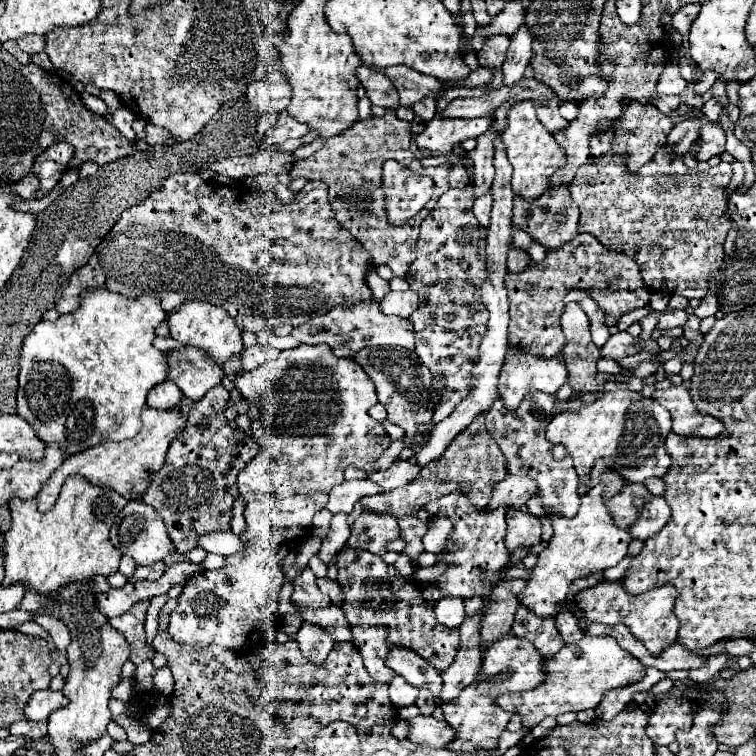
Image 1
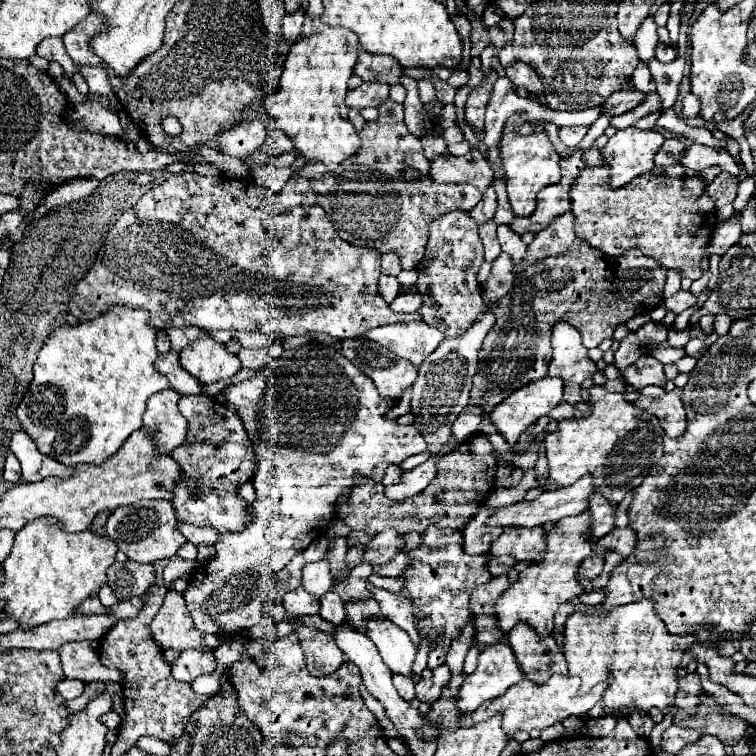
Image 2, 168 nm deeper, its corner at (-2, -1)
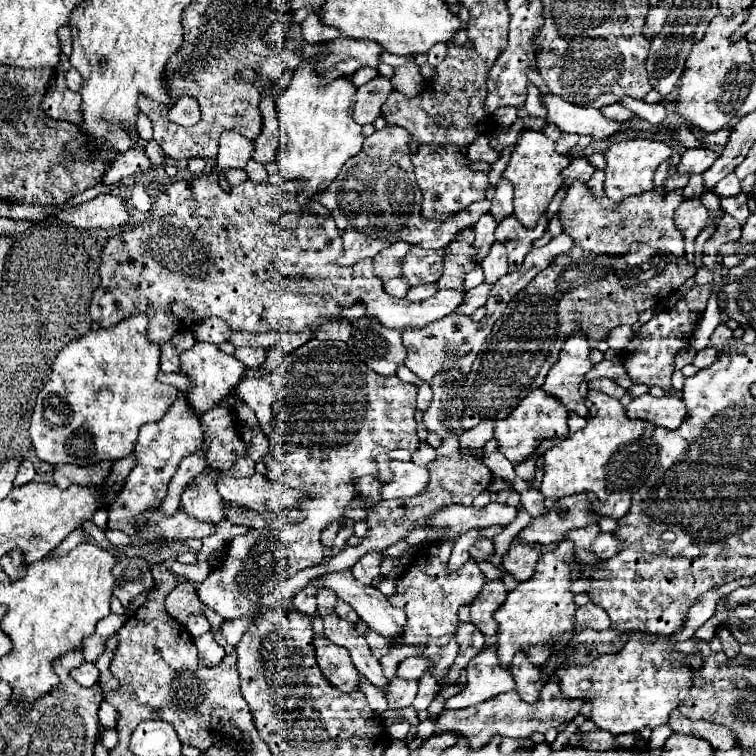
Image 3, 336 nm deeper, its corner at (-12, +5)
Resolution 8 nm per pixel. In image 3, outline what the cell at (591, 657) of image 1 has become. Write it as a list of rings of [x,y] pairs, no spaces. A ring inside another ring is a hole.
[[[554,678],[552,682],[548,682],[548,686],[544,686],[540,698],[534,704],[522,702],[522,698],[516,694],[516,690],[506,692],[506,694],[498,694],[496,698],[464,708],[464,710],[444,710],[438,718],[436,724],[436,732],[444,732],[444,730],[454,730],[460,736],[466,736],[470,740],[470,746],[482,746],[486,744],[492,736],[500,734],[500,736],[510,736],[510,738],[528,738],[532,732],[546,732],[548,728],[556,728],[560,722],[570,722],[582,708],[582,704],[588,702],[584,698],[564,698],[562,690],[560,690],[560,682]]]

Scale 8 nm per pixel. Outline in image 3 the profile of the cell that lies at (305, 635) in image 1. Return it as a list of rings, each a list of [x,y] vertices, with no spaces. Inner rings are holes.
[[[314,636],[316,662],[330,684],[340,688],[342,692],[354,692],[358,688],[358,672],[352,666],[348,650],[328,642],[328,638]]]

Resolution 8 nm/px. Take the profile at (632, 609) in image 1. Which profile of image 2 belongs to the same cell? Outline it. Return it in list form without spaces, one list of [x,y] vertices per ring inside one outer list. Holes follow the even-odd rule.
[[[638,600],[638,602],[610,610],[604,618],[600,618],[598,606],[590,608],[588,614],[572,614],[564,628],[562,652],[568,662],[568,676],[578,676],[582,680],[582,686],[596,686],[600,682],[606,682],[606,678],[612,674],[612,682],[608,684],[604,692],[604,702],[602,702],[604,716],[628,718],[632,712],[638,712],[644,716],[644,714],[650,714],[650,708],[666,710],[674,704],[674,696],[678,690],[678,666],[682,662],[682,654],[694,642],[698,642],[694,634],[672,636],[670,632],[666,632],[662,620],[654,616],[654,602]]]

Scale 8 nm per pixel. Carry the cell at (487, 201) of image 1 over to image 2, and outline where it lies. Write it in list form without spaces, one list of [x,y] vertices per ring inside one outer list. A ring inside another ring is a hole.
[[[490,220],[490,224],[480,226],[480,240],[482,240],[482,246],[484,246],[484,260],[492,262],[502,252],[500,244],[498,244],[498,238],[496,238],[494,220]]]

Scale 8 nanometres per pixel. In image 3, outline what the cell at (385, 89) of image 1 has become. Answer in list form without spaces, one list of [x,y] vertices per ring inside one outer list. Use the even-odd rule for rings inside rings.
[[[376,76],[374,80],[358,86],[356,104],[354,104],[354,120],[358,124],[374,122],[392,90],[394,90],[392,80],[384,76]]]

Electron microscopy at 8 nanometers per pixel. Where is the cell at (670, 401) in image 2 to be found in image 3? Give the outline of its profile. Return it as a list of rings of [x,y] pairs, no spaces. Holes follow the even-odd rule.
[[[644,394],[634,398],[628,406],[626,412],[630,418],[644,418],[654,422],[656,426],[664,426],[664,428],[678,428],[684,420],[686,414],[686,406],[684,400],[676,394],[666,394],[662,398],[656,398],[652,394]]]

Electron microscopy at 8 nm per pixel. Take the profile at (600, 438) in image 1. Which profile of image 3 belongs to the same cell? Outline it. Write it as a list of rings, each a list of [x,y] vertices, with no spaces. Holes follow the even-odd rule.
[[[590,389],[587,398],[598,410],[588,424],[544,452],[544,478],[540,492],[548,498],[564,498],[576,492],[594,492],[598,502],[594,512],[608,518],[622,518],[628,512],[632,494],[644,486],[650,472],[656,468],[656,442],[652,440],[652,422],[628,418],[620,400]]]

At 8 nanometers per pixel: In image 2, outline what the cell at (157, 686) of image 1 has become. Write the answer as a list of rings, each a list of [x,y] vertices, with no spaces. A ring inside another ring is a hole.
[[[184,650],[172,664],[172,674],[176,680],[182,682],[192,682],[194,678],[202,676],[202,674],[210,674],[214,672],[214,654],[210,650],[202,652],[202,650]]]

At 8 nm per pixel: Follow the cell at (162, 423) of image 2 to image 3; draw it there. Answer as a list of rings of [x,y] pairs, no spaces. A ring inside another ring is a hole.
[[[180,394],[176,398],[176,402],[172,402],[172,406],[168,408],[168,414],[164,414],[164,418],[160,422],[142,426],[136,448],[134,448],[138,462],[136,462],[134,470],[130,472],[126,484],[122,486],[120,494],[116,496],[116,500],[108,506],[108,528],[120,530],[128,536],[136,534],[138,514],[146,508],[160,506],[160,502],[166,498],[168,482],[176,474],[182,458],[194,454],[202,446],[202,440],[204,440],[204,432],[200,428],[196,410],[190,408],[188,398],[184,394]]]

